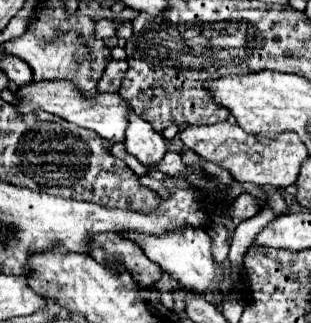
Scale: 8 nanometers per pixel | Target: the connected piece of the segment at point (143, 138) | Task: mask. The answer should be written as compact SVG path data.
M134 112L128 114L128 132L124 146L142 164L158 164L166 154L166 142L162 134L150 128L150 124L136 116Z

